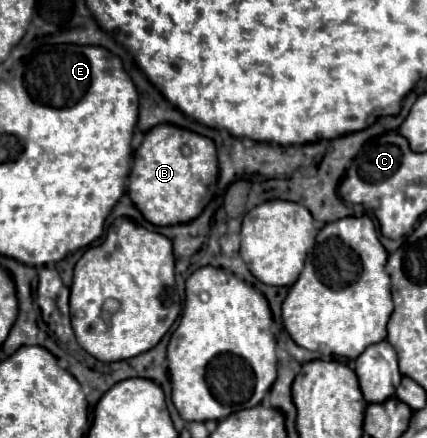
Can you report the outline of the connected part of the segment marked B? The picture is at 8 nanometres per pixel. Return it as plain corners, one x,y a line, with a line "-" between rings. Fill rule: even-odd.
164,123
152,127
144,135
142,145
136,149
134,165
128,177
128,195
134,201
134,205
140,209
140,213
146,217
146,221
150,221
152,225
160,225
160,227
180,225
196,219
202,213
202,209
214,197
216,179
218,179
218,159
216,159
214,141
194,131
182,129
178,125

